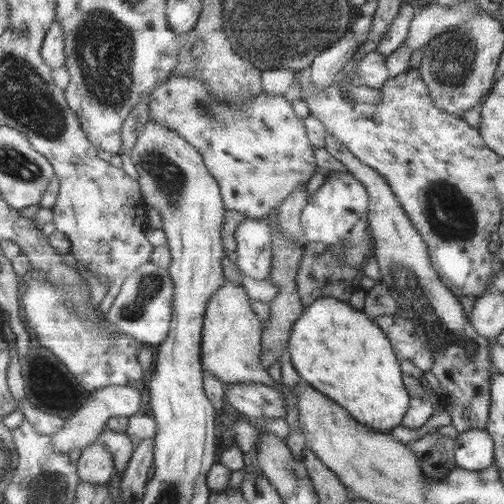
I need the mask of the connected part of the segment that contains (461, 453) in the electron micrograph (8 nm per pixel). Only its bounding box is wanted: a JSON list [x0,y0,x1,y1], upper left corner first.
[456,429,496,471]

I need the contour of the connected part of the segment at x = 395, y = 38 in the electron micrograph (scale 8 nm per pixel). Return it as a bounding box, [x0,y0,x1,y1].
[379,1,421,56]

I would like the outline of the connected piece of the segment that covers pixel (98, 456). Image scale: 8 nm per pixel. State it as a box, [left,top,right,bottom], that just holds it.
[77,439,115,485]

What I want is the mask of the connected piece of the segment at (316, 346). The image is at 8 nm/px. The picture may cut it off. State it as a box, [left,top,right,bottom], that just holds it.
[290,296,412,433]

